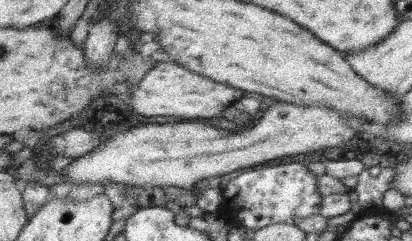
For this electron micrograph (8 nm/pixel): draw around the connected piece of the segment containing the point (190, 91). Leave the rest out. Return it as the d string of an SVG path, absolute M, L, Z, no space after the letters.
M159 62L155 68L151 68L145 78L139 82L139 86L133 86L130 95L124 98L125 102L143 116L177 116L179 120L191 118L211 119L219 117L222 112L229 108L236 100L242 97L242 92L227 83L215 82L200 74L193 74L191 70Z

